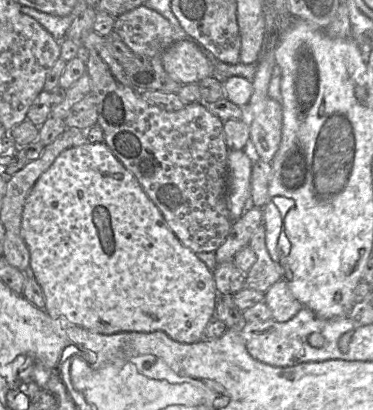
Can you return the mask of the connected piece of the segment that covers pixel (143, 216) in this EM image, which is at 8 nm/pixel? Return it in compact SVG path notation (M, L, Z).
M104 142L73 146L56 157L50 168L38 178L27 197L21 229L30 254L29 272L41 286L45 296L44 310L53 320L60 320L98 334L163 331L170 338L181 343L195 343L204 339L205 329L215 315L220 295L215 286L213 271L197 257L195 252L181 243L134 175L123 166Z

